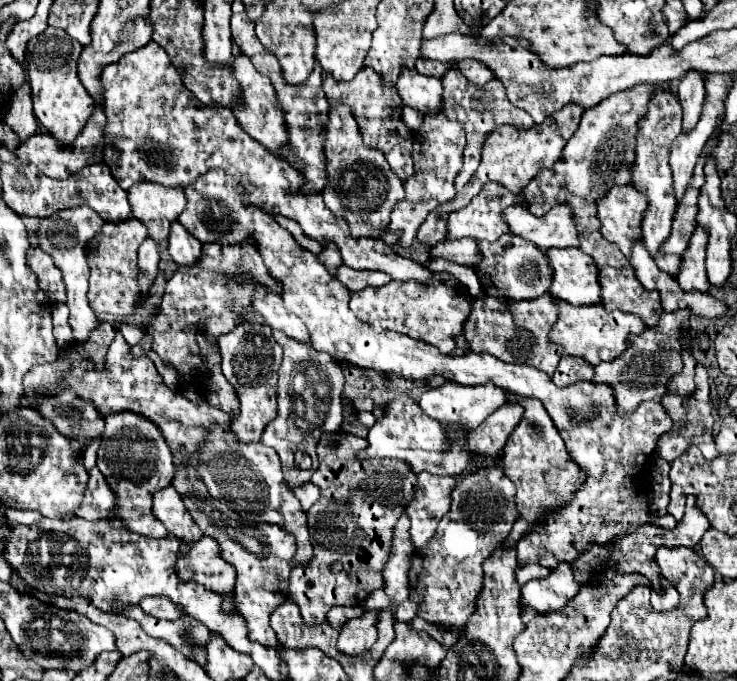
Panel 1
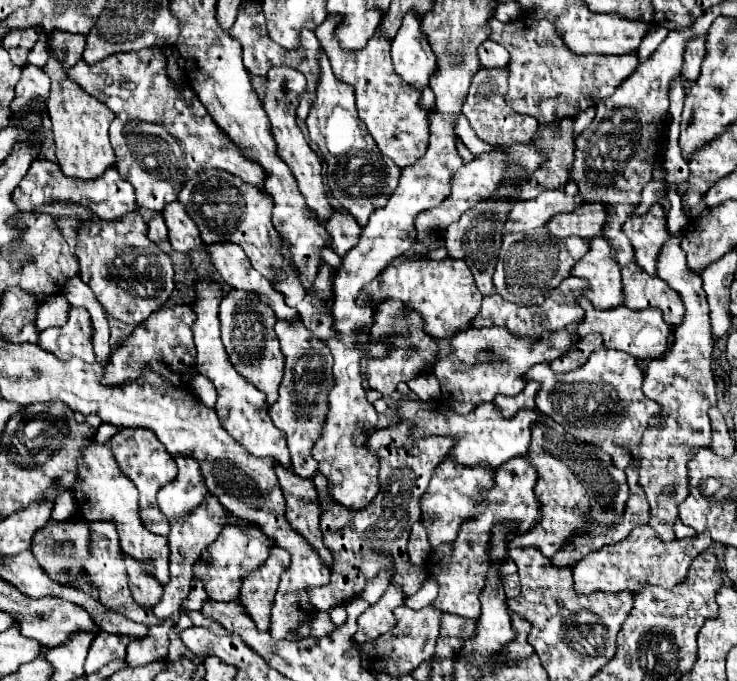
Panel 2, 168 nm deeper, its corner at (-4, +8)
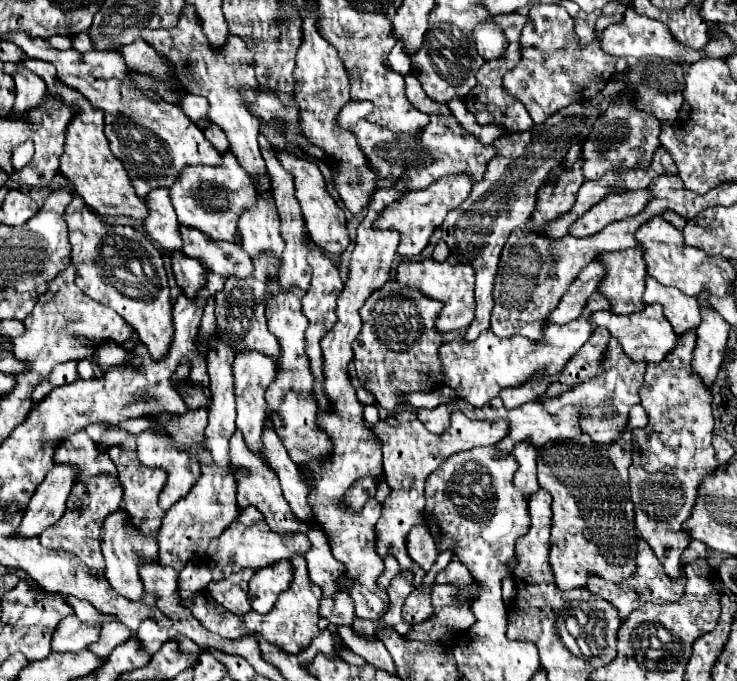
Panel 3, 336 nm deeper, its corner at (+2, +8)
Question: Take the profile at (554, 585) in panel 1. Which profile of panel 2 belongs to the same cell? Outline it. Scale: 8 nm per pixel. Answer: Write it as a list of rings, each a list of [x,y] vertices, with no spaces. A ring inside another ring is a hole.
[[[638,526],[620,544],[604,546],[598,552],[586,554],[572,568],[574,586],[576,586],[576,592],[580,594],[590,594],[596,590],[610,592],[610,594],[628,590],[632,594],[638,594],[642,590],[642,584],[654,584],[670,590],[676,584],[682,584],[682,580],[686,580],[686,574],[694,556],[702,554],[710,544],[712,540],[708,532],[702,532],[696,538],[672,540],[670,544],[666,544],[654,534],[650,526]]]

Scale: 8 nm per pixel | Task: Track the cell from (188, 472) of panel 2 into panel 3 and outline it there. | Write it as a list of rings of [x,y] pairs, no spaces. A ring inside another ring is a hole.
[[[142,432],[136,438],[138,460],[146,466],[158,466],[168,472],[168,482],[160,492],[160,508],[168,510],[176,500],[184,498],[196,478],[200,476],[198,460],[192,460],[186,452],[180,452],[174,444],[164,444],[164,440],[156,440],[150,432]]]

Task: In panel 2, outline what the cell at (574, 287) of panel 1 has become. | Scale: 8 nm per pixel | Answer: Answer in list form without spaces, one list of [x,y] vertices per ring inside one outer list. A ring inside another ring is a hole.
[[[594,238],[588,254],[572,268],[572,276],[586,278],[590,288],[586,298],[596,308],[622,306],[622,276],[614,250],[606,238]]]

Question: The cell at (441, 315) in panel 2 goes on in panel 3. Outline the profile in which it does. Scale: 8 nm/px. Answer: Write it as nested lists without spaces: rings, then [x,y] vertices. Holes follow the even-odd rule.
[[[454,256],[446,258],[444,262],[434,262],[432,258],[426,260],[400,260],[396,266],[396,274],[394,280],[400,286],[408,286],[408,288],[418,288],[424,296],[428,296],[430,300],[438,300],[442,302],[442,312],[436,318],[436,330],[438,332],[454,332],[454,330],[462,330],[468,328],[474,320],[474,272],[472,268],[468,268],[468,264],[460,264]]]

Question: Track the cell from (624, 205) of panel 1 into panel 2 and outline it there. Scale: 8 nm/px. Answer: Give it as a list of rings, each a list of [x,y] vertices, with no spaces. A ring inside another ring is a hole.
[[[654,204],[646,216],[628,218],[622,230],[636,250],[636,264],[644,268],[650,276],[656,276],[658,252],[662,250],[662,244],[670,234],[662,204]]]

